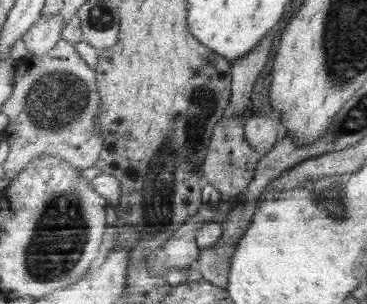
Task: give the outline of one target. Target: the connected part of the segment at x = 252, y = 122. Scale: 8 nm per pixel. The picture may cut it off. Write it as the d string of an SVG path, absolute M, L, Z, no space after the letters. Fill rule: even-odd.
M253 115L245 119L243 129L245 132L245 139L256 150L256 152L263 156L274 147L277 142L278 128L281 120L269 119L267 116Z

